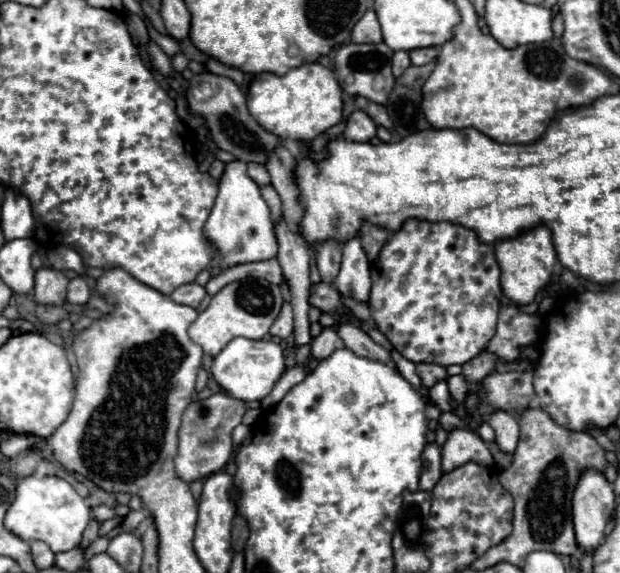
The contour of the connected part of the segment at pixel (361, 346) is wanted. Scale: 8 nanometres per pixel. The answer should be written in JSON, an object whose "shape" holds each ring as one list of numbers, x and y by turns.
{"shape":[[351,322,339,326,339,336,343,338,347,348,355,350,355,354,371,354,371,358,391,358,381,344,373,342,367,332,363,332,359,326]]}

